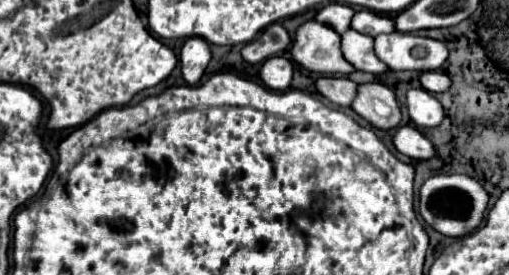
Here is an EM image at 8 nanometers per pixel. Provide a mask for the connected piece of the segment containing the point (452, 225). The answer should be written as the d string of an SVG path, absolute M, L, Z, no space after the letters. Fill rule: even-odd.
M438 174L424 182L420 188L420 214L422 218L444 236L466 236L474 232L486 212L488 192L484 186L466 174Z

